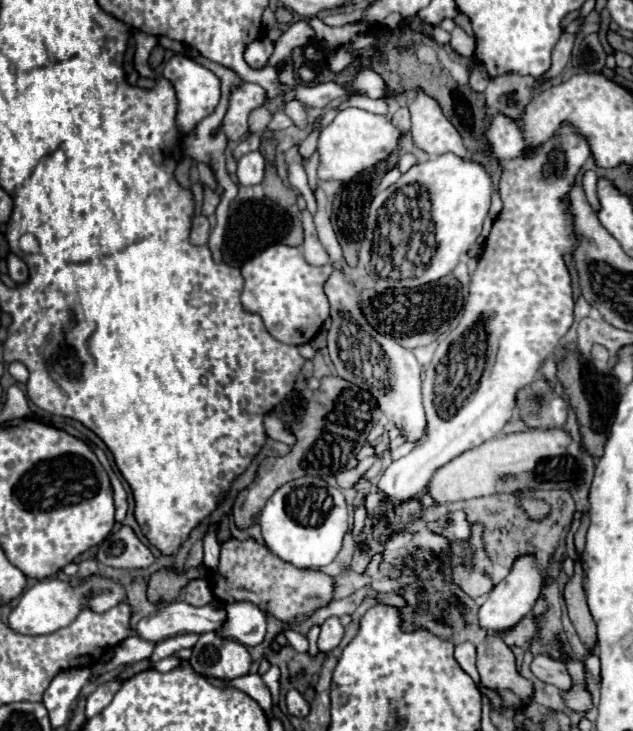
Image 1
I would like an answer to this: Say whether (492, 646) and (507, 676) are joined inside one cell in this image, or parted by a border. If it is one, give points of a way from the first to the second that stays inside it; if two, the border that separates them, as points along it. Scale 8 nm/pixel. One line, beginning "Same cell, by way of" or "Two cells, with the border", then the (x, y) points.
Same cell, by way of (504, 659)

